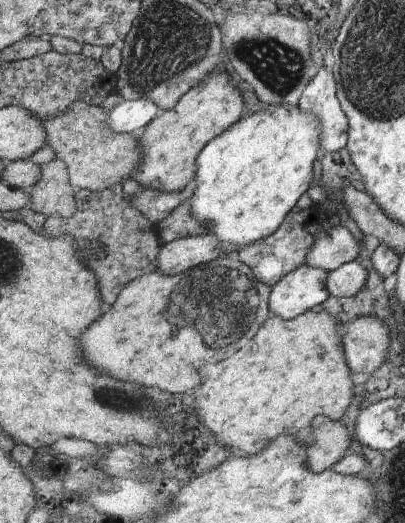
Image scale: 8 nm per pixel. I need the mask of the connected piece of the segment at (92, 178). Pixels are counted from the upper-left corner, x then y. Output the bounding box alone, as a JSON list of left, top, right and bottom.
[43,101,144,192]

